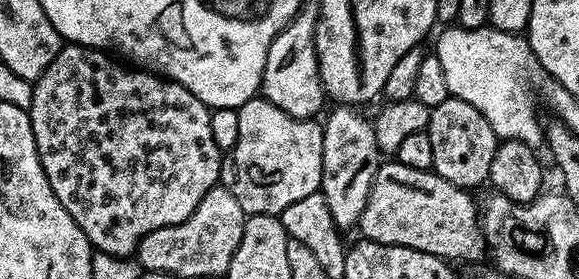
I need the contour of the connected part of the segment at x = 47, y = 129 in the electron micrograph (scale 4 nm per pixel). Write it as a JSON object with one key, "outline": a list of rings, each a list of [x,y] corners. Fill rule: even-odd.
{"outline":[[[67,43],[60,50],[60,54],[52,58],[52,66],[44,70],[41,78],[33,81],[34,93],[28,111],[38,157],[56,198],[60,198],[60,206],[64,206],[64,210],[72,214],[76,226],[84,230],[84,234],[90,240],[91,249],[130,258],[137,253],[138,243],[148,234],[152,234],[152,230],[160,230],[164,226],[176,226],[184,222],[192,214],[192,210],[196,210],[196,206],[200,206],[200,198],[204,198],[204,194],[208,194],[208,190],[212,190],[219,183],[224,152],[212,138],[211,109],[207,108],[204,102],[200,102],[200,98],[196,98],[192,90],[180,86],[174,80],[167,80],[164,76],[147,72],[137,66],[125,68],[117,62],[122,63],[105,51],[86,48],[82,44]]]}

